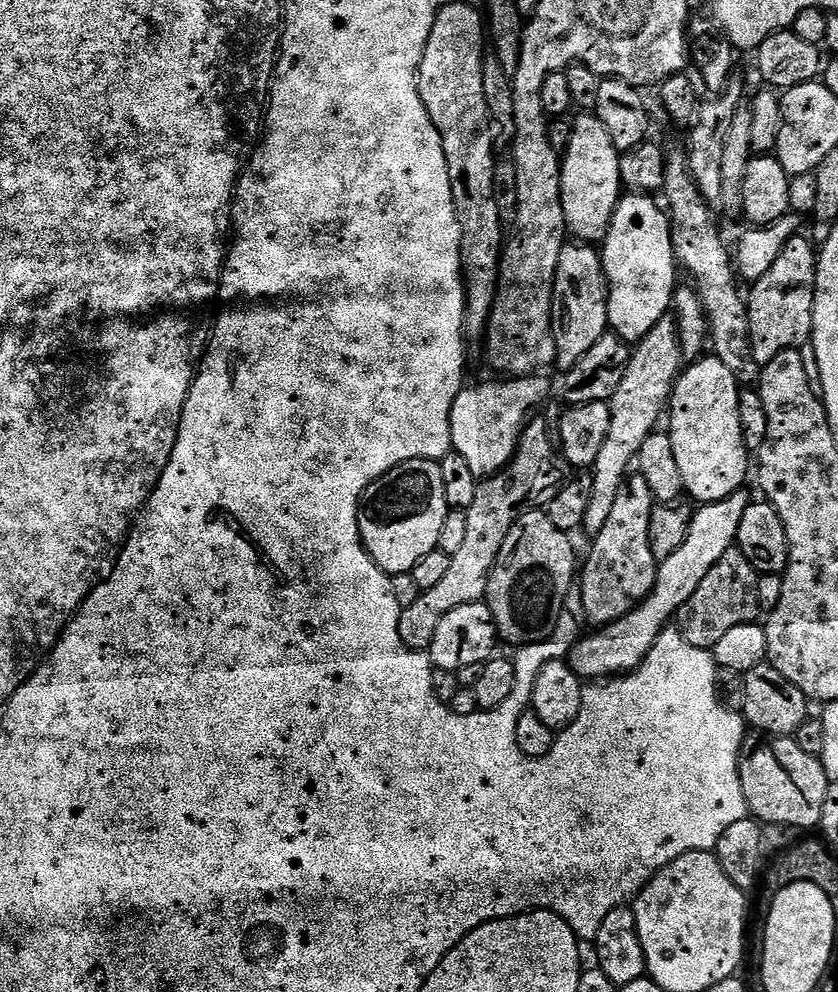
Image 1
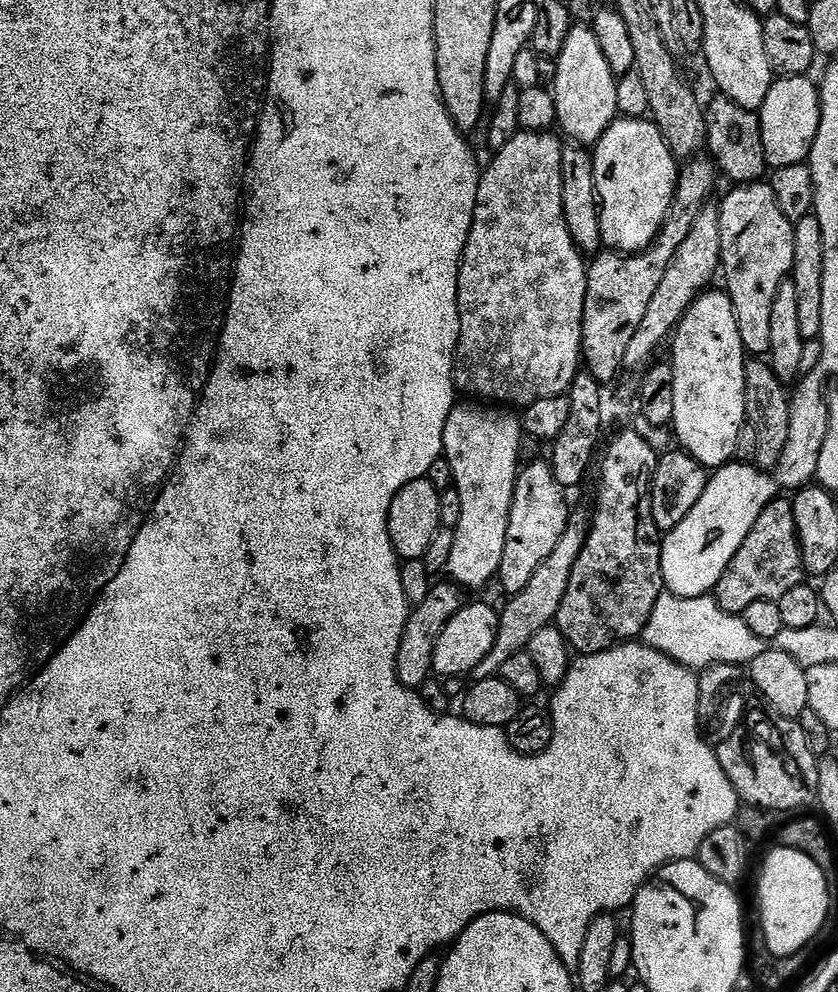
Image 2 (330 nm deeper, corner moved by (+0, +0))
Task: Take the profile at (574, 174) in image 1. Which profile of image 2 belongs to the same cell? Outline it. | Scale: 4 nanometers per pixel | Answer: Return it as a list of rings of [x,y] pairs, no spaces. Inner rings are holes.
[[[576,26],[569,31],[562,50],[555,57],[557,74],[550,80],[552,101],[556,107],[556,124],[576,146],[595,146],[618,116],[617,77],[605,62],[598,38],[591,27]]]

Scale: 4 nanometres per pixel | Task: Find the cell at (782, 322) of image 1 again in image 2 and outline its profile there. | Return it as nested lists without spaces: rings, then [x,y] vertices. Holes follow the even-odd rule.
[[[757,182],[754,184],[741,184],[731,189],[724,196],[724,201],[719,201],[720,210],[720,267],[722,269],[722,280],[724,276],[723,287],[726,289],[732,309],[734,310],[734,318],[738,322],[738,334],[742,334],[742,346],[745,353],[751,354],[756,358],[764,358],[768,356],[770,350],[770,314],[774,314],[774,298],[778,294],[778,290],[792,275],[792,267],[794,266],[794,224],[793,221],[786,218],[786,214],[782,214],[782,210],[778,210],[778,200],[774,198],[774,190],[771,183]]]

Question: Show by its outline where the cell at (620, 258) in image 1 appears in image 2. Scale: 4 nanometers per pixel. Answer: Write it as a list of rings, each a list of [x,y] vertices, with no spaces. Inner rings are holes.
[[[617,118],[594,146],[592,165],[594,166],[592,177],[596,183],[596,199],[600,209],[600,238],[603,247],[620,254],[643,252],[654,243],[664,219],[668,216],[672,195],[676,193],[677,157],[669,151],[651,119]]]

